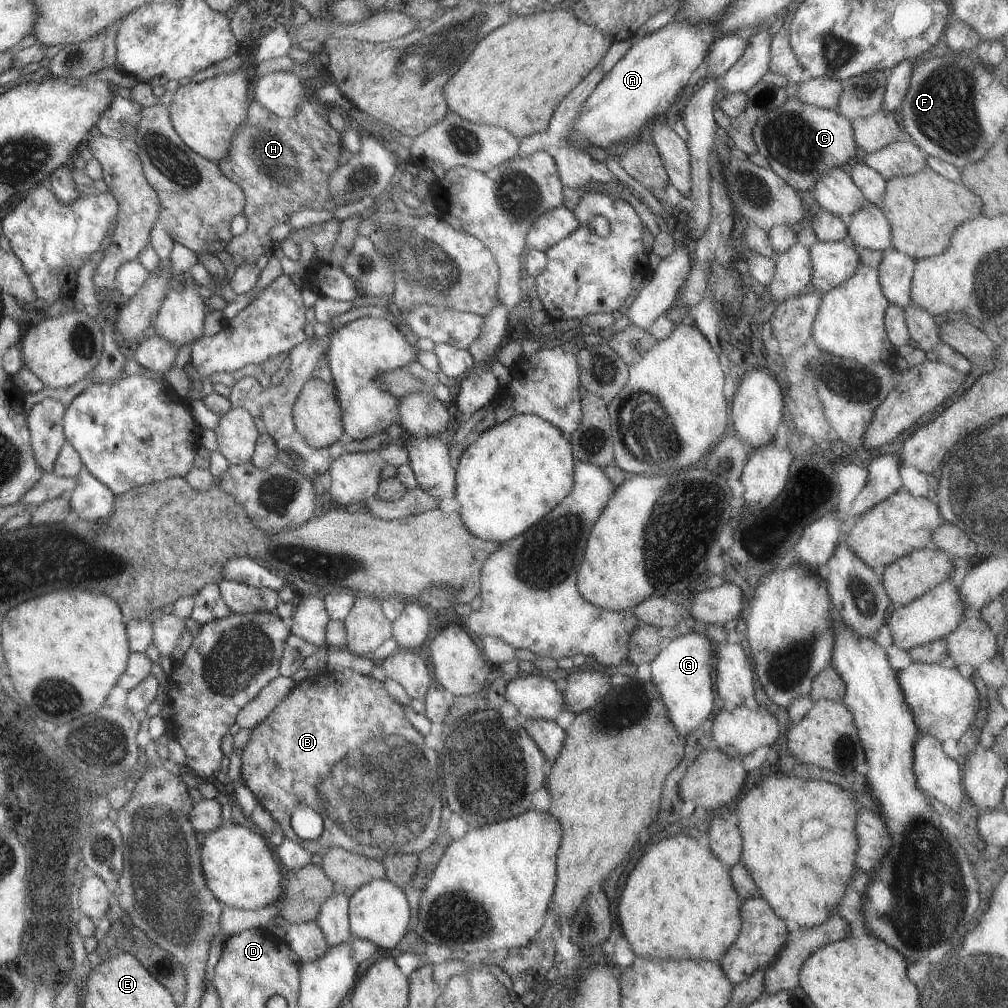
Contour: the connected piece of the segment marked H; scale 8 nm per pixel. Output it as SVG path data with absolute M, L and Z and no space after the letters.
M305 99L297 108L294 110L294 115L292 117L280 117L274 115L272 112L269 112L265 107L261 107L258 102L251 101L246 110L246 117L241 123L239 129L236 130L236 133L232 136L232 141L228 146L228 156L223 160L219 161L218 167L219 170L227 177L231 182L234 182L243 192L244 196L244 207L242 210L243 216L246 218L246 230L239 234L238 236L231 237L227 244L224 247L224 250L231 254L239 254L243 258L243 263L245 265L253 265L256 257L263 254L263 256L270 257L273 254L273 242L271 237L269 237L269 229L280 222L287 223L288 218L295 213L297 210L303 210L303 208L311 208L313 210L328 210L329 212L334 212L335 204L332 201L329 192L329 175L333 172L334 168L337 168L337 165L343 160L344 153L343 148L340 144L340 135L335 129L333 129L327 123L327 107L324 104L312 99Z

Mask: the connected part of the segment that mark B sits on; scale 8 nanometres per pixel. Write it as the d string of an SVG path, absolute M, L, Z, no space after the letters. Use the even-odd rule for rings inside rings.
M323 669L295 683L269 716L250 730L250 739L241 748L240 780L279 824L284 836L311 854L321 857L330 848L339 847L380 861L393 850L419 854L435 840L441 820L441 786L427 782L427 778L435 778L427 776L427 762L435 766L435 760L437 754L425 746L422 736L407 722L402 706L387 695L382 682L353 669ZM296 804L307 804L321 815L322 829L317 838L300 839L291 830L289 816Z

